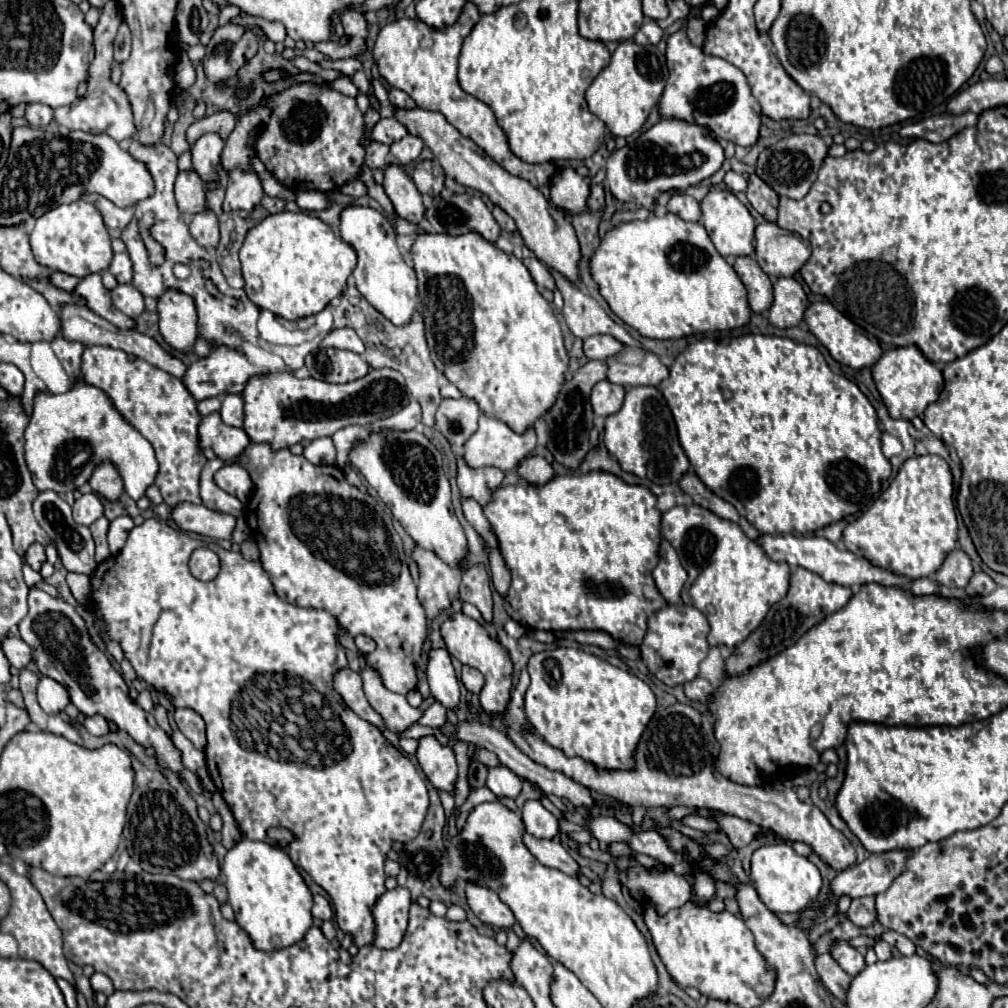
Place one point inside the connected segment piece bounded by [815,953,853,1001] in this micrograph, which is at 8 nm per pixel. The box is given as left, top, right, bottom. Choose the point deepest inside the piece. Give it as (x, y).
(834, 978)

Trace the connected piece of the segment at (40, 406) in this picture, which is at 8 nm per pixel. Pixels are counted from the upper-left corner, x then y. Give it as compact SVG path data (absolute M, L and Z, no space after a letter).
M75 383L75 389L71 393L63 395L39 395L35 399L35 411L31 415L29 427L25 429L25 459L29 465L29 471L33 475L33 483L39 491L55 491L55 493L67 493L79 489L85 481L89 481L91 471L103 463L111 461L125 483L125 493L129 493L131 499L141 499L149 485L155 483L159 473L159 463L155 459L155 451L151 443L135 431L109 403L107 395L93 385L87 383Z

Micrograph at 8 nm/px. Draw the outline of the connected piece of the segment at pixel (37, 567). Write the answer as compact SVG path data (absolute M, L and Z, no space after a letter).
M39 543L31 545L25 553L25 561L27 561L27 565L31 565L33 571L41 571L41 565L45 563L45 547Z

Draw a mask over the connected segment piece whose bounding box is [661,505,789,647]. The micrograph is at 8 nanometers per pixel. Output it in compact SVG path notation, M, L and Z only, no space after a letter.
M675 505L663 513L661 533L671 541L683 569L693 581L689 595L693 605L705 613L711 625L711 647L735 647L743 643L761 625L767 611L787 595L789 565L771 561L737 523L717 517L701 505Z

